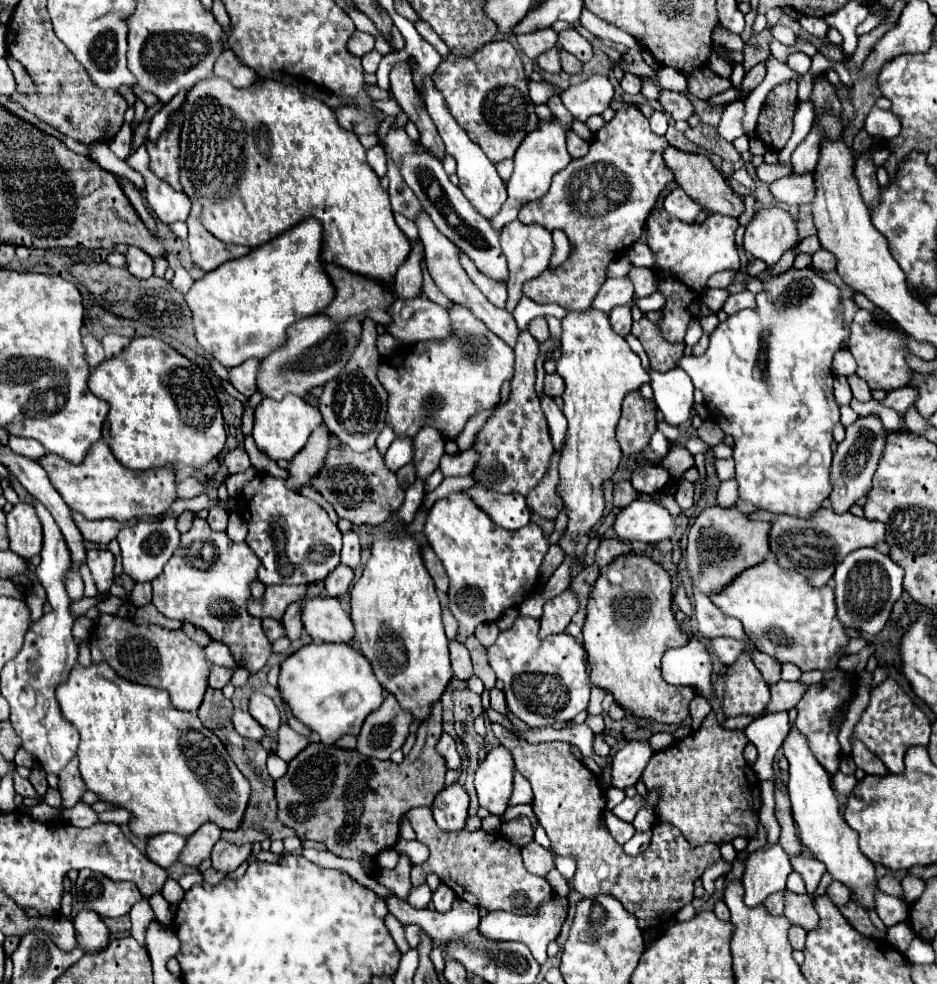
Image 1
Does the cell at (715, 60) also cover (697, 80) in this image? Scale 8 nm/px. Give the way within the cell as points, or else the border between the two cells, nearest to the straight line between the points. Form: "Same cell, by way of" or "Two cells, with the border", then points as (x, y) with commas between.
Two cells, with the border (707, 66), (716, 75), (718, 75), (718, 77), (730, 79)

